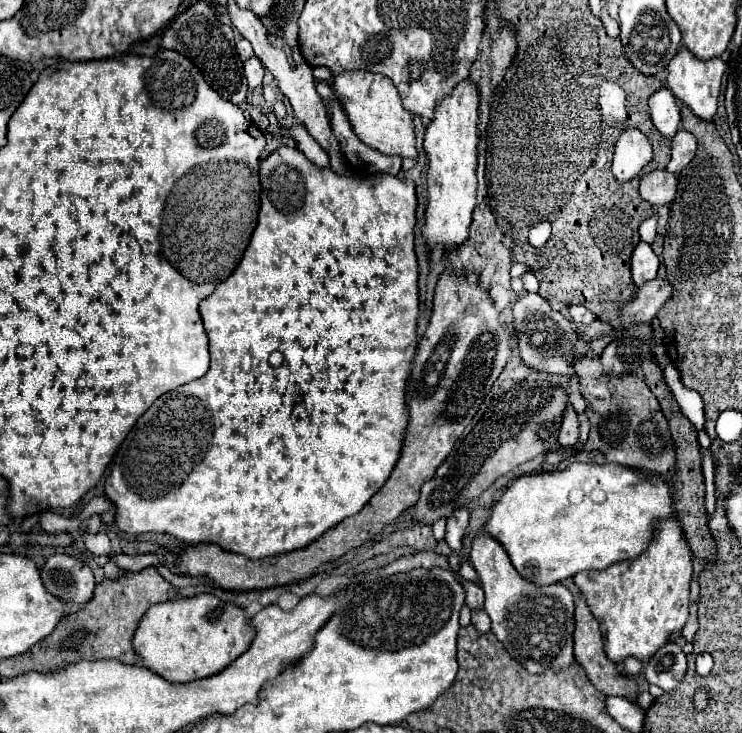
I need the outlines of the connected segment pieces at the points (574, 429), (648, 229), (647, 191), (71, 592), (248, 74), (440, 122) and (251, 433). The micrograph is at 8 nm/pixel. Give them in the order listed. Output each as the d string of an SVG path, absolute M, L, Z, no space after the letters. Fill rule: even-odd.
M567 404L565 412L563 412L563 422L561 422L561 428L559 428L559 436L557 436L557 442L559 446L575 446L577 444L577 438L579 438L579 420L577 420L577 412L573 410L571 404Z
M657 216L647 218L647 220L641 224L639 234L641 234L641 240L643 240L643 242L653 244L653 240L655 240L655 236L657 236Z
M653 170L639 178L639 196L651 206L673 202L677 190L677 176L667 170Z
M67 554L51 556L41 570L41 580L47 592L63 602L85 604L93 598L93 570L79 558Z
M253 56L253 58L249 58L249 60L245 62L245 78L247 78L247 82L249 82L249 88L261 86L263 74L265 74L265 68L263 68L261 60L257 60L257 58Z
M467 76L453 88L449 96L443 96L437 102L435 116L427 126L423 148L429 156L427 170L427 192L429 204L425 212L423 236L429 248L443 244L445 250L453 250L469 236L471 214L475 208L475 190L477 190L477 118L479 118L479 88Z
M281 146L279 150L275 150L269 158L265 158L261 162L261 210L259 210L259 222L257 228L251 236L249 248L245 250L239 266L235 268L235 272L221 282L215 292L205 298L199 306L201 310L201 318L205 324L205 332L209 336L209 352L211 352L211 368L203 378L197 378L193 382L187 382L167 394L163 394L161 398L157 398L151 408L135 422L131 434L127 434L127 438L121 444L137 444L137 468L129 468L129 464L113 464L111 472L105 480L105 494L107 498L115 504L115 524L119 526L119 530L127 532L127 534L141 534L141 532L163 532L163 534L171 534L187 544L203 544L203 542L211 542L211 544L219 544L221 548L235 552L235 554L243 554L247 558L263 558L263 556L273 556L279 552L291 552L301 548L303 544L313 542L315 538L319 538L325 530L337 526L341 520L357 514L363 504L385 484L385 480L389 478L399 452L401 452L401 444L405 440L405 428L407 428L407 400L405 400L405 384L407 378L411 374L411 366L413 366L413 358L417 352L417 318L419 318L419 288L417 288L417 278L419 278L419 264L417 264L417 256L415 256L415 208L417 208L417 196L415 196L415 182L413 180L405 180L405 178L393 178L389 174L373 174L367 178L351 178L351 176L339 176L335 174L331 168L319 168L315 164L311 164L305 154L299 148L289 148L289 146ZM295 396L301 396L301 402L295 402ZM133 476L137 476L137 496L133 496Z

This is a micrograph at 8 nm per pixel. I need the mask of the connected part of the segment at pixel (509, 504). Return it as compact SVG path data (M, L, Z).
M571 464L565 470L519 476L493 506L487 534L509 554L515 570L533 584L555 584L581 570L605 570L609 564L637 558L653 536L655 522L673 516L671 488L661 478L643 480L631 468L617 464Z

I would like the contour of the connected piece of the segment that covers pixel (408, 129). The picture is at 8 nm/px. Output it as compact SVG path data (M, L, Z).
M365 70L345 72L333 78L331 84L335 96L341 100L349 122L353 124L355 134L371 148L393 154L401 158L417 158L415 150L415 134L413 134L413 116L409 110L403 108L401 96L393 82L389 82L381 74L371 74Z

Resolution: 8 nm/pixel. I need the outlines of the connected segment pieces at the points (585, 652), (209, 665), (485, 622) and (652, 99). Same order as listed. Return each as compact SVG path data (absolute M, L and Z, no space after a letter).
M583 598L577 600L577 608L575 608L575 658L577 662L585 668L589 680L593 682L595 688L599 688L599 692L605 692L607 696L623 696L627 700L631 700L633 704L637 704L637 682L633 676L625 676L625 674L619 674L617 670L617 664L611 662L603 650L603 636L601 636L601 630L599 630L599 622L593 618L589 606L585 604Z
M213 594L177 598L173 602L153 604L133 638L141 664L169 682L191 682L213 676L239 658L253 642L255 630L245 610L219 600Z
M483 608L473 610L473 612L471 612L471 620L473 620L475 626L481 628L481 632L485 632L485 630L491 628L491 620L489 620L489 616L487 616L487 612L485 612Z
M659 88L649 96L649 112L655 128L663 136L675 136L681 124L681 110L669 88Z

